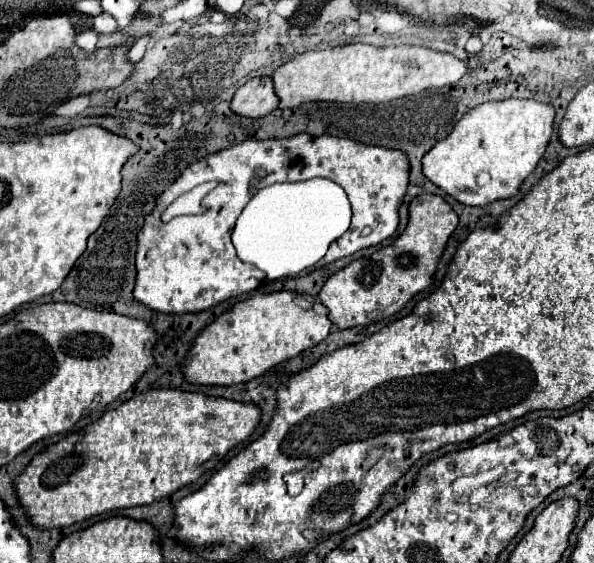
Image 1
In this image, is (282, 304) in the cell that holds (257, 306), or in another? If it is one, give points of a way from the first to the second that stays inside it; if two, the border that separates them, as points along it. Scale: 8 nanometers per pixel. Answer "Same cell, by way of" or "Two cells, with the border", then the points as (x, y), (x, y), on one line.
Same cell, by way of (271, 309)

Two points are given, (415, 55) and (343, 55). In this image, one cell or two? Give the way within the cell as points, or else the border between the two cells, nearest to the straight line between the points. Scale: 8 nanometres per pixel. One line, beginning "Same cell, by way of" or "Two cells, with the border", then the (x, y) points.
Same cell, by way of (379, 54)

